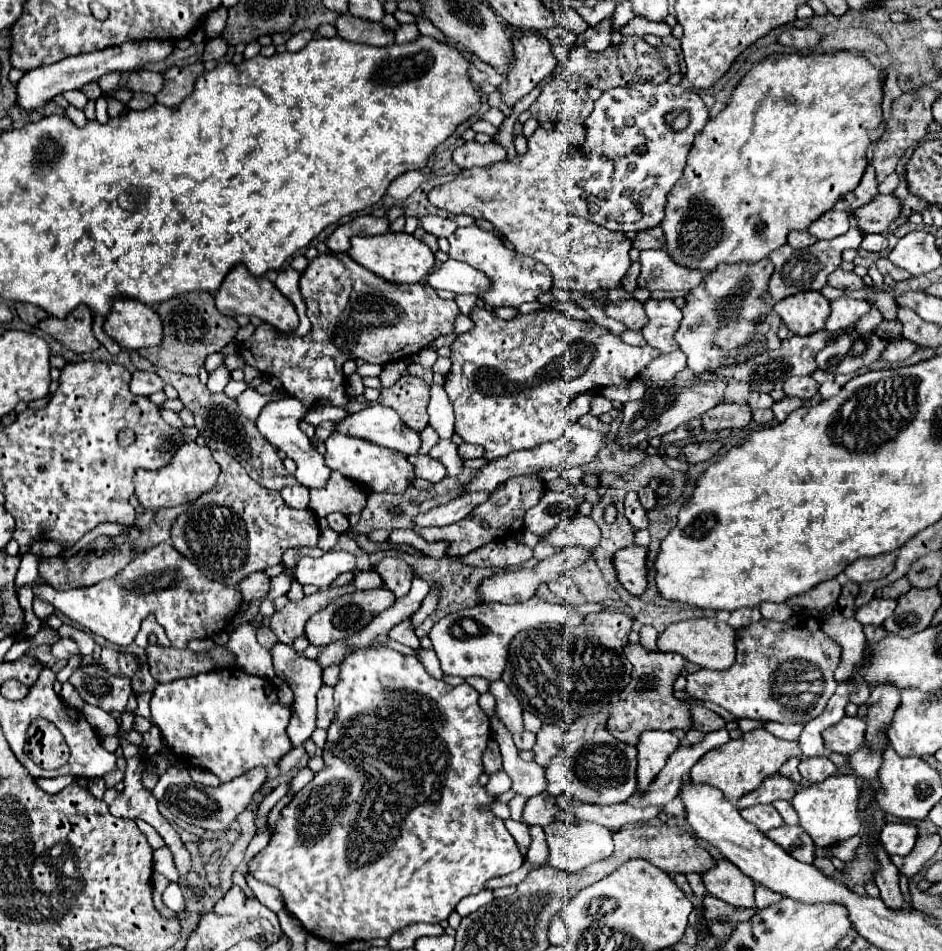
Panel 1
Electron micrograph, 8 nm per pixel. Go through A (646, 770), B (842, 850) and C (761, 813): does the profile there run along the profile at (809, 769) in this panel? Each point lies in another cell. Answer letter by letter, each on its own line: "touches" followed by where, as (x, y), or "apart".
A: apart
B: apart
C: apart

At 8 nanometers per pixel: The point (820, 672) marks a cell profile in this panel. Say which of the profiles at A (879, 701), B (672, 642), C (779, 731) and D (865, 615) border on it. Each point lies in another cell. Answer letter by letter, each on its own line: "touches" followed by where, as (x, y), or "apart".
A: apart
B: touches (733, 661)
C: touches (785, 723)
D: apart

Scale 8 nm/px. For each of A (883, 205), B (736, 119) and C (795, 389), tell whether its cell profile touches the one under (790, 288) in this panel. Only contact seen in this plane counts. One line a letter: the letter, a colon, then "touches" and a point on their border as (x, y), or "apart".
A: touches (858, 226)
B: touches (777, 249)
C: apart

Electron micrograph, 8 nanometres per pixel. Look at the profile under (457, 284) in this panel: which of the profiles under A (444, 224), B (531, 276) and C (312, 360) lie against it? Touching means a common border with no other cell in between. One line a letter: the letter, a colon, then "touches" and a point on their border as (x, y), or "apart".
A: apart
B: touches (477, 270)
C: touches (429, 285)

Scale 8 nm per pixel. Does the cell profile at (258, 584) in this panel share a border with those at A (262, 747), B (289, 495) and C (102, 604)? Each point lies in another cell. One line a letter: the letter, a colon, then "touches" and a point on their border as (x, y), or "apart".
A: apart
B: apart
C: touches (241, 594)

